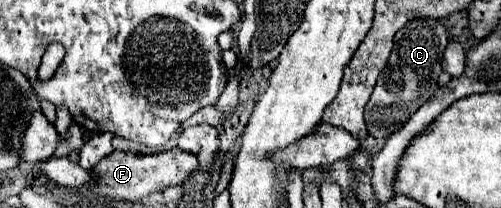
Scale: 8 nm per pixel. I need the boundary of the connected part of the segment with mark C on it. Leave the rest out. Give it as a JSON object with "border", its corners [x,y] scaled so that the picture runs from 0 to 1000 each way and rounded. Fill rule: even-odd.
{"border":[[[828,87],[788,163],[772,317],[756,356],[741,481],[729,510],[729,596],[745,663],[772,663],[784,625],[796,625],[808,577],[816,577],[820,548],[868,452],[892,202],[884,106],[868,87]]]}

